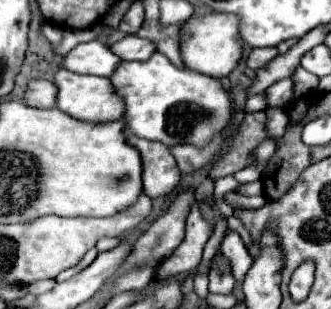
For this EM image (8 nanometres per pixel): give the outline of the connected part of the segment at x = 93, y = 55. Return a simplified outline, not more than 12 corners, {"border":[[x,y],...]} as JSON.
{"border":[[104,41],[62,57],[72,73],[110,77],[120,61]]}

